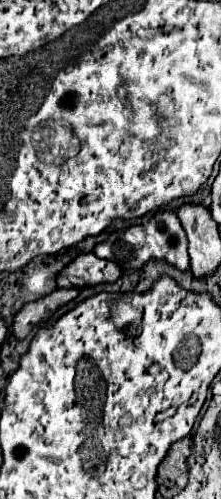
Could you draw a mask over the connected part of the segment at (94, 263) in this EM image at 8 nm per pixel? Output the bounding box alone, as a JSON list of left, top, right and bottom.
[57,252,121,288]

